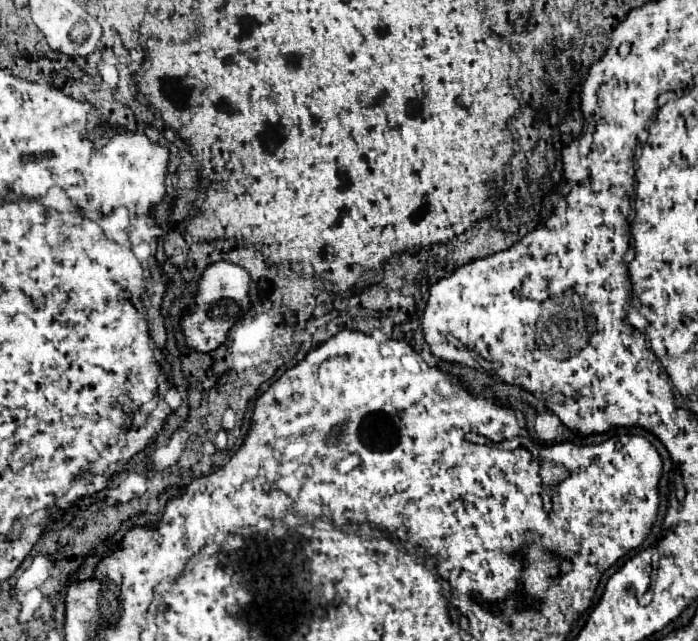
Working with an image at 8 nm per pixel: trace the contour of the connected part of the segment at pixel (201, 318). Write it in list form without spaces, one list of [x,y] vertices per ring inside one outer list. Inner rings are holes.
[[[216,262],[208,266],[198,286],[196,304],[192,306],[188,316],[182,318],[186,344],[198,352],[212,352],[218,346],[222,346],[228,338],[230,328],[246,314],[246,310],[250,310],[252,306],[250,290],[252,276],[242,266],[236,266],[232,262]]]

